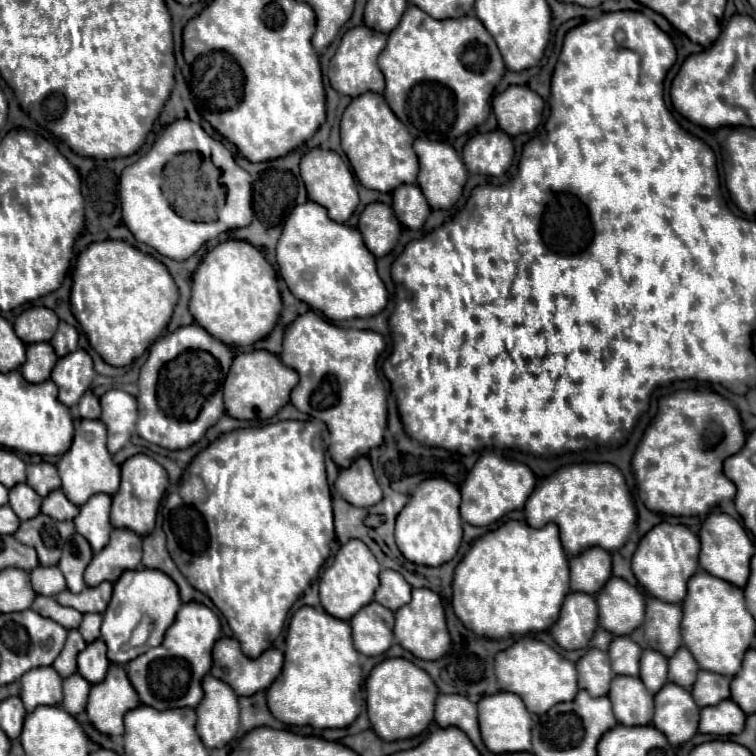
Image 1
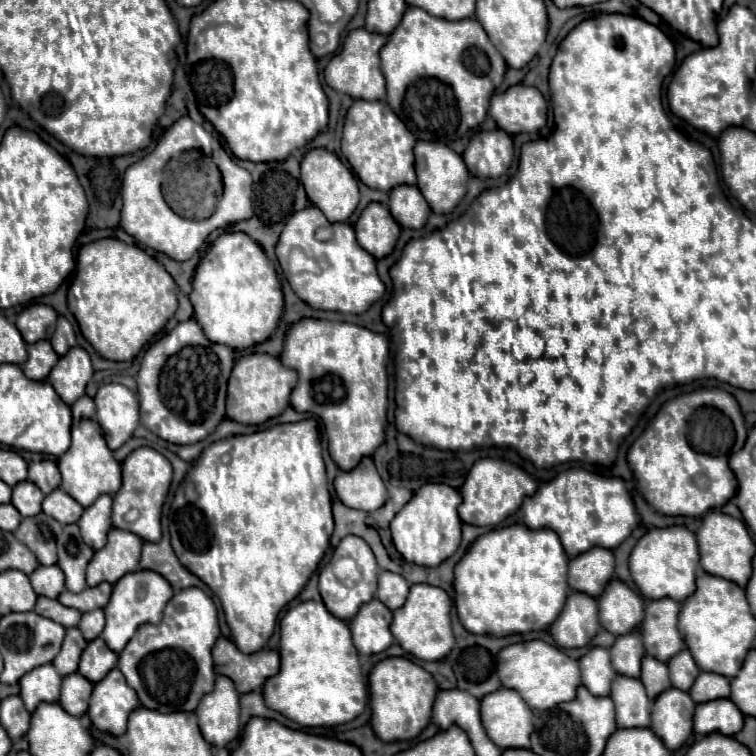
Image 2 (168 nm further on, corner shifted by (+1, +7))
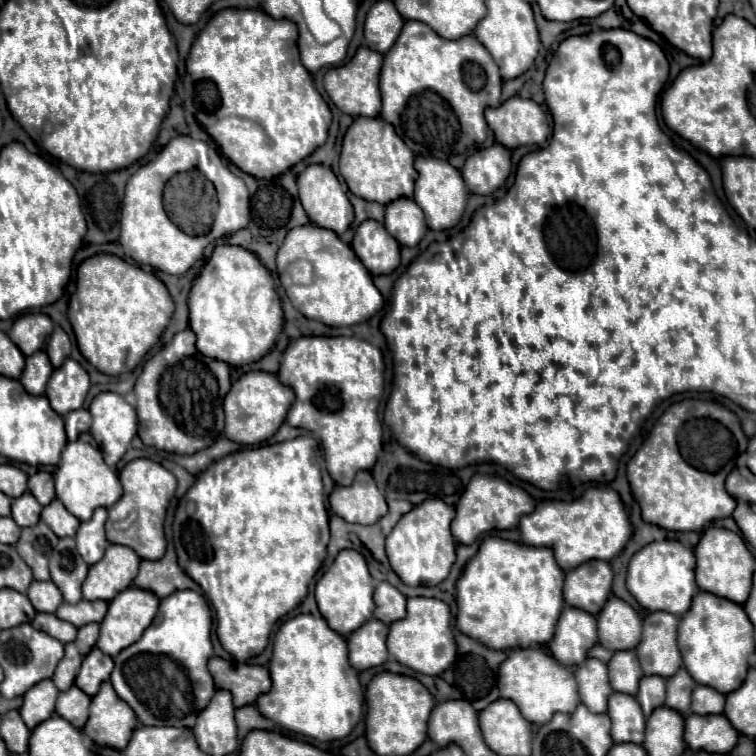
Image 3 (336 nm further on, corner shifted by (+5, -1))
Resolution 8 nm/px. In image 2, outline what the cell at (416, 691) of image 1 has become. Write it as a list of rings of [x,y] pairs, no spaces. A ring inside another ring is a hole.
[[[385,658],[377,662],[369,674],[371,694],[371,728],[383,742],[411,740],[431,720],[431,708],[437,694],[437,682],[433,676],[407,658]]]

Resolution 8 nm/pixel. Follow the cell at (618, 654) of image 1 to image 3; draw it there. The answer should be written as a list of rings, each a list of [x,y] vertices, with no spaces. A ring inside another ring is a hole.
[[[633,650],[615,652],[609,660],[609,682],[615,692],[629,692],[631,696],[637,694],[637,684],[643,676],[637,654]]]

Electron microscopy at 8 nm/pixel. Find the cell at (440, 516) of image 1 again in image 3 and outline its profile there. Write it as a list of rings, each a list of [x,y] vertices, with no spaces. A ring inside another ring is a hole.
[[[425,500],[407,512],[385,540],[385,550],[393,572],[407,586],[437,586],[447,576],[455,562],[455,540],[451,536],[449,524],[455,510],[443,500]]]

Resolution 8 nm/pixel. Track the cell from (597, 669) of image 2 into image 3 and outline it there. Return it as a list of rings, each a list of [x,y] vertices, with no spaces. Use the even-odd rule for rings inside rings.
[[[587,658],[577,666],[575,680],[579,684],[579,698],[591,712],[605,712],[609,694],[613,692],[607,678],[607,666],[597,658]]]

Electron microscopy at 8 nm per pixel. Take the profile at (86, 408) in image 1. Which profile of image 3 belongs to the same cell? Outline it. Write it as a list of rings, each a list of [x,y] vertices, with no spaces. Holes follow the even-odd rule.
[[[75,410],[75,412],[69,412],[65,416],[65,432],[67,432],[67,438],[69,442],[77,440],[79,434],[83,432],[89,432],[89,424],[91,424],[91,416],[87,410]]]

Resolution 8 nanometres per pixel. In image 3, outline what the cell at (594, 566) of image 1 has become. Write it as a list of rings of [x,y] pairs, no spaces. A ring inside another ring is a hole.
[[[591,560],[565,576],[565,602],[595,616],[611,596],[611,584],[613,572],[609,564],[603,560]]]

